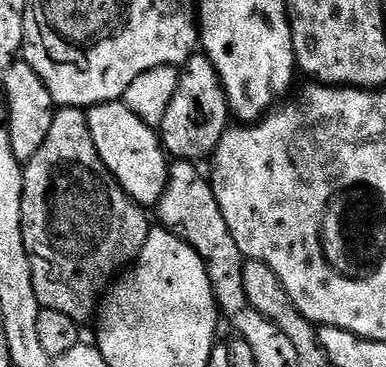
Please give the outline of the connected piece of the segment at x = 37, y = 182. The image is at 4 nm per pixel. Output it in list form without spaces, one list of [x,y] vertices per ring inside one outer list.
[[[62,107],[53,114],[50,131],[42,147],[38,147],[36,154],[23,166],[23,175],[21,227],[33,266],[44,272],[43,300],[54,311],[69,316],[77,323],[84,323],[91,317],[93,320],[98,302],[113,284],[114,278],[135,262],[144,246],[150,228],[148,217],[144,214],[147,212],[128,196],[104,165],[97,149],[97,138],[88,126],[88,114],[80,107]]]

